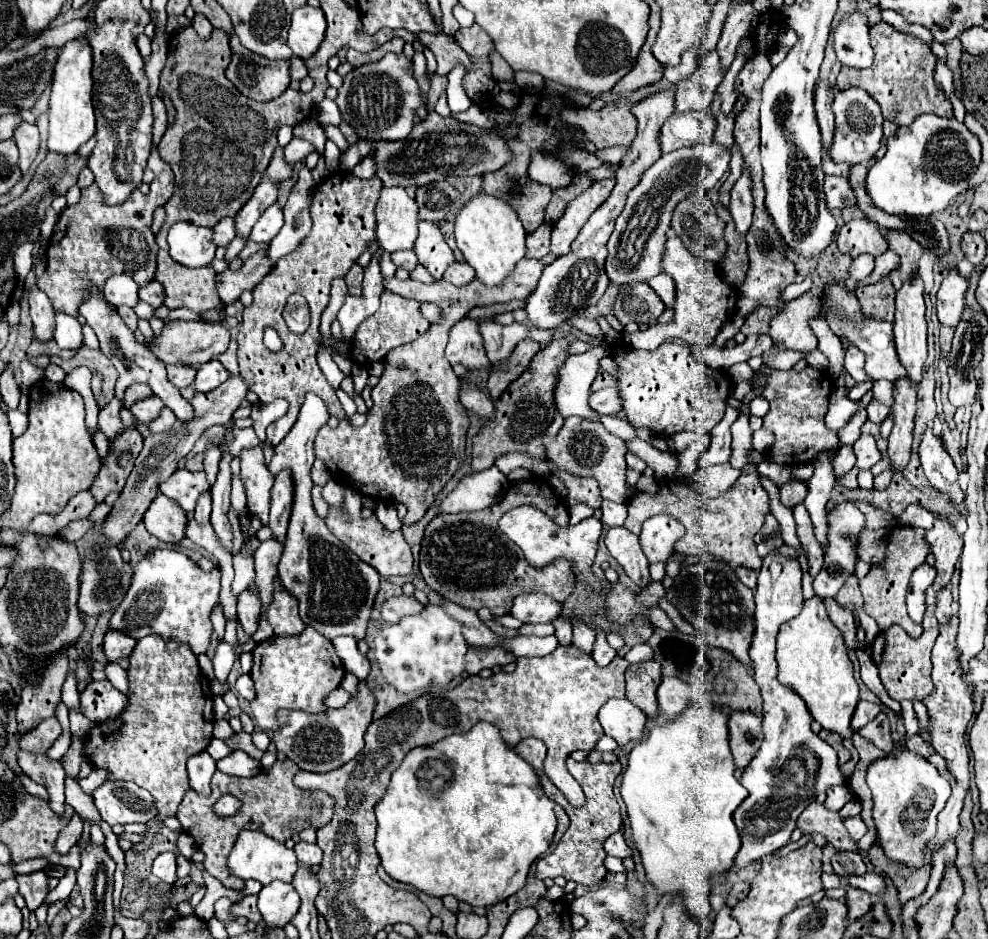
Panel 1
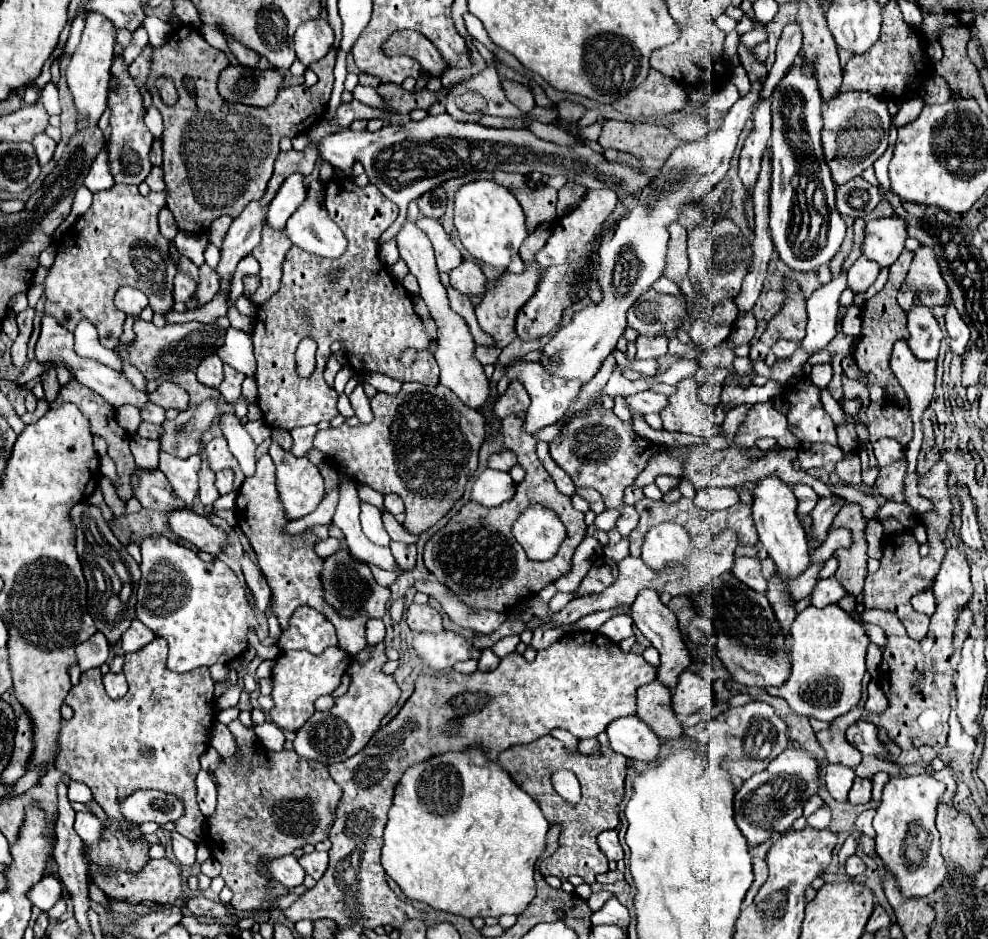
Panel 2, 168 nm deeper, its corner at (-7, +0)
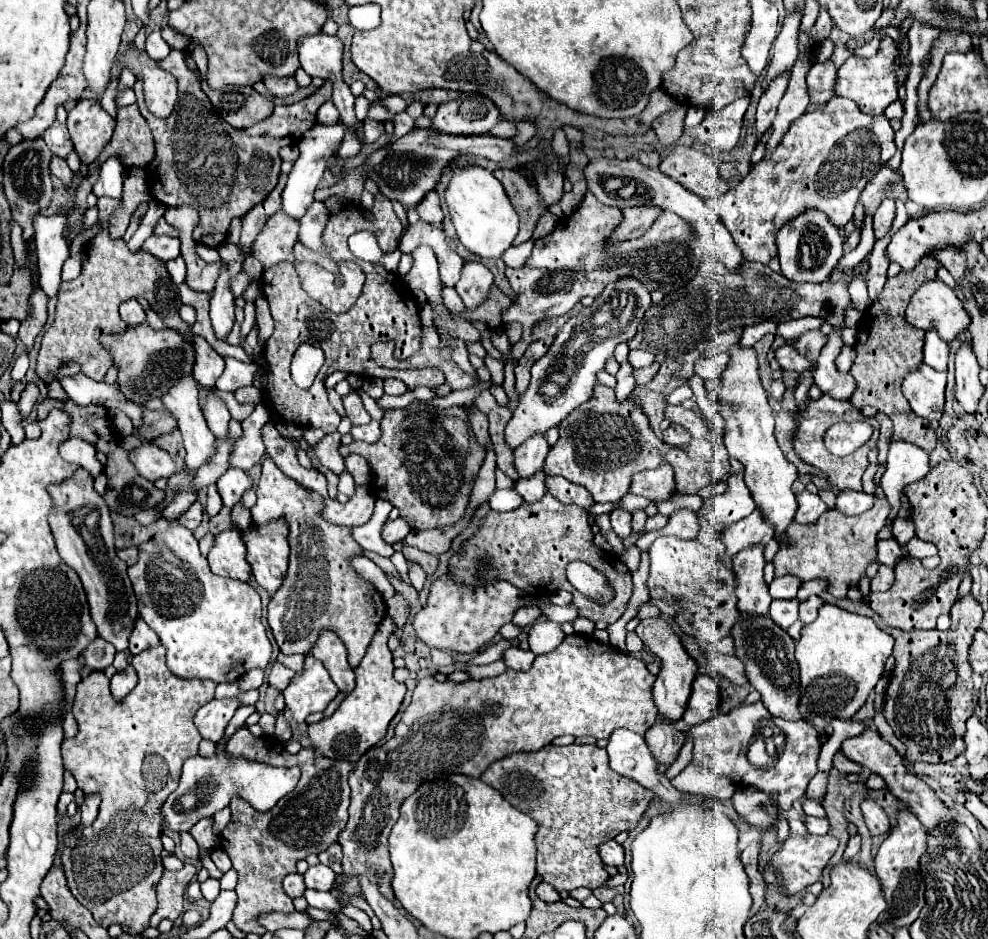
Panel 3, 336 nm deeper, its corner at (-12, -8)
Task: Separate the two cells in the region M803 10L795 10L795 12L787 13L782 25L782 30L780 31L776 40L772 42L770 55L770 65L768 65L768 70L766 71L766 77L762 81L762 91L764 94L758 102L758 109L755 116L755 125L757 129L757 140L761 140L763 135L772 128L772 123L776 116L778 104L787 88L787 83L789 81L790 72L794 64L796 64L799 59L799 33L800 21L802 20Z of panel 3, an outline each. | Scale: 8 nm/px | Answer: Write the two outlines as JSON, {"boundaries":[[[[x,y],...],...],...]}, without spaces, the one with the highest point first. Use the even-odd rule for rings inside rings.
{"boundaries":[[[[803,10],[787,13],[776,40],[772,42],[770,55],[770,65],[766,71],[766,77],[762,81],[762,91],[768,89],[769,82],[780,74],[791,72],[792,67],[799,59],[799,33],[800,21]]],[[[790,72],[780,74],[769,82],[768,89],[765,89],[764,94],[758,102],[758,109],[755,116],[755,125],[757,129],[757,140],[761,140],[763,135],[772,128],[772,123],[776,116],[778,104],[787,88]]]]}

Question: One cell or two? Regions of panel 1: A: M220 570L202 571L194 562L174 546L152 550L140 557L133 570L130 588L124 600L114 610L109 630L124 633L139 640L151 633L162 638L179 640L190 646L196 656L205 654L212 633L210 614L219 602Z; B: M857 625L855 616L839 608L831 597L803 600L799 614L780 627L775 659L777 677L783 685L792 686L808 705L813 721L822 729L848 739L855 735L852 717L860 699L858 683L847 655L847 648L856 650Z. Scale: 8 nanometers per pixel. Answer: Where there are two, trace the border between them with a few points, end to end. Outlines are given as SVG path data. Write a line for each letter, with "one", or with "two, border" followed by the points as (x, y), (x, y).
A: one
B: two, border (820, 599), (829, 620), (841, 633), (843, 643), (847, 647)

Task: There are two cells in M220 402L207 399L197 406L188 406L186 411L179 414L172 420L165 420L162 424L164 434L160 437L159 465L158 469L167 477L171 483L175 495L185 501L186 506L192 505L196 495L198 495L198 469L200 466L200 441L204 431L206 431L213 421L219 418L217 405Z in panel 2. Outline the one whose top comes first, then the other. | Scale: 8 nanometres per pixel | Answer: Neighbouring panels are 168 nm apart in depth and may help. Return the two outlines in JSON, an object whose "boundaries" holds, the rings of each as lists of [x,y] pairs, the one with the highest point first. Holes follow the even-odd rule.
{"boundaries":[[[[207,399],[197,406],[188,406],[186,411],[162,424],[164,434],[160,437],[160,450],[186,458],[198,454],[200,441],[213,421],[219,418],[217,405],[220,402]]],[[[159,450],[158,469],[171,483],[175,495],[185,501],[186,506],[192,505],[198,495],[198,469],[200,457],[198,454],[186,458]]]]}

